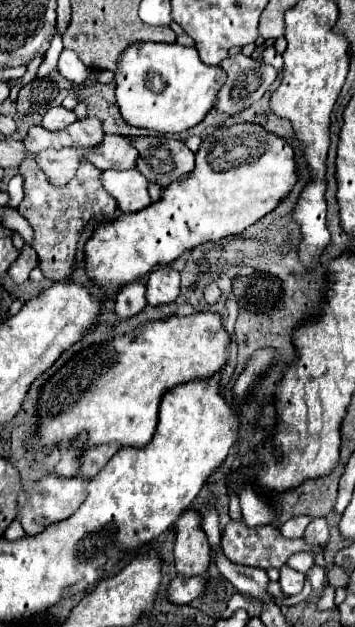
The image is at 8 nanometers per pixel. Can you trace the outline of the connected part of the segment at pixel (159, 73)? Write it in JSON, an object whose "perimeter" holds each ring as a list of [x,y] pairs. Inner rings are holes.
{"perimeter":[[[143,42],[129,46],[129,50],[121,54],[115,80],[117,106],[127,124],[163,134],[179,134],[197,126],[213,110],[217,92],[225,84],[225,72],[219,66],[203,64],[195,48]]]}

